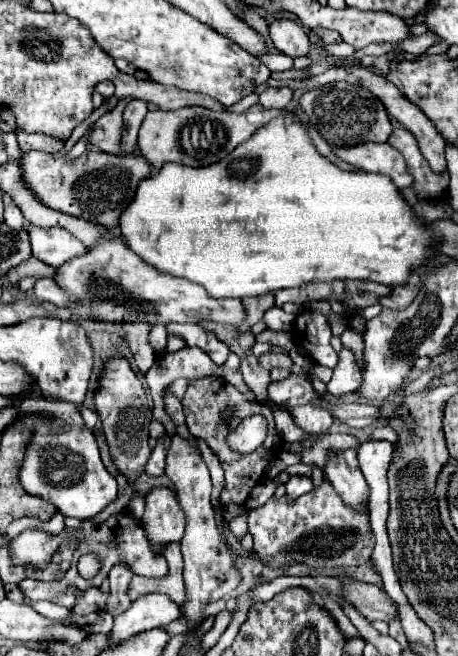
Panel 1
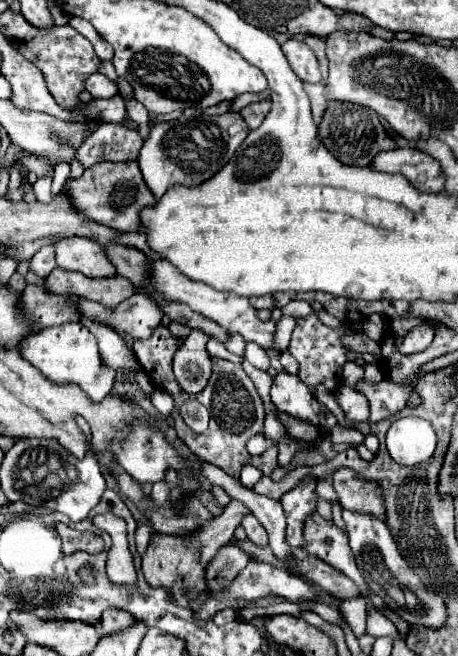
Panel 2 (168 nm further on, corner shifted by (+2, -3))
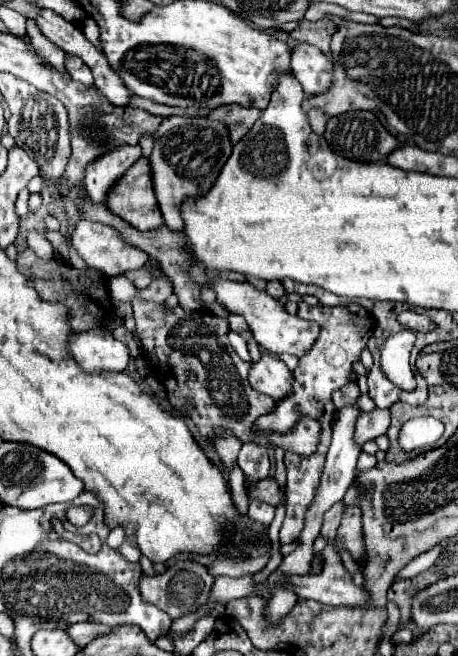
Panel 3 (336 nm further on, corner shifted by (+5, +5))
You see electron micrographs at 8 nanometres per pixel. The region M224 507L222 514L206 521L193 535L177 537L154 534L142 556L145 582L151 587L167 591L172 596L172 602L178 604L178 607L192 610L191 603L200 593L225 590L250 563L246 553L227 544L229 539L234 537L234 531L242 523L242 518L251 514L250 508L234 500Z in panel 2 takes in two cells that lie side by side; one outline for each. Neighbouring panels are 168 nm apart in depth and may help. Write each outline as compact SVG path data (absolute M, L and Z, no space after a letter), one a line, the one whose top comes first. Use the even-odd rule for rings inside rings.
M232 500L224 507L222 514L206 521L193 535L177 537L154 534L146 553L142 556L142 574L145 582L151 587L167 591L172 596L172 602L178 604L178 607L192 610L192 601L200 593L208 592L206 570L209 562L217 555L219 549L234 537L234 531L242 523L242 518L251 514L250 508L242 502Z
M224 544L206 570L208 592L225 590L249 563L249 556L242 553L241 549Z

